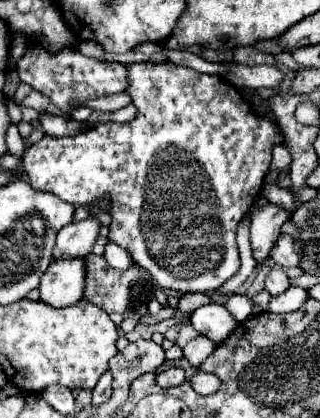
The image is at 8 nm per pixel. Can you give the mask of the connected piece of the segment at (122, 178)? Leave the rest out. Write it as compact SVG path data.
M170 61L166 63L128 63L128 89L126 93L130 95L132 103L138 109L138 115L134 121L130 123L100 123L94 127L88 127L84 131L80 131L76 137L44 137L38 143L30 145L24 153L24 171L30 179L30 185L36 191L48 191L58 195L62 201L72 203L74 207L78 205L98 205L102 203L106 197L110 199L108 205L108 213L112 217L110 221L110 235L108 239L120 247L124 247L128 251L128 255L132 257L132 261L146 269L160 287L164 289L176 289L182 293L206 293L212 289L222 287L238 269L240 269L240 255L238 255L238 245L236 245L236 227L238 221L246 215L246 211L252 207L254 199L260 195L262 185L264 185L264 177L268 173L270 161L272 161L272 147L274 145L286 145L286 137L282 133L282 129L278 127L278 123L274 119L256 115L250 109L250 103L240 95L240 91L228 83L226 79L218 77L218 75L206 75L206 73L198 73L194 69L188 67L178 67Z

